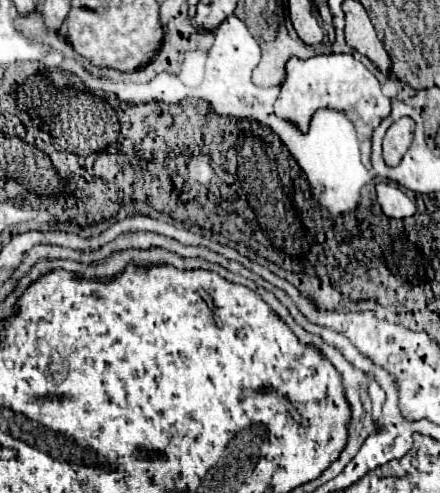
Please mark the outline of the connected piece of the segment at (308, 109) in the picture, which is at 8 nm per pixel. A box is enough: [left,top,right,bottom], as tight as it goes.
[275,53,391,169]

